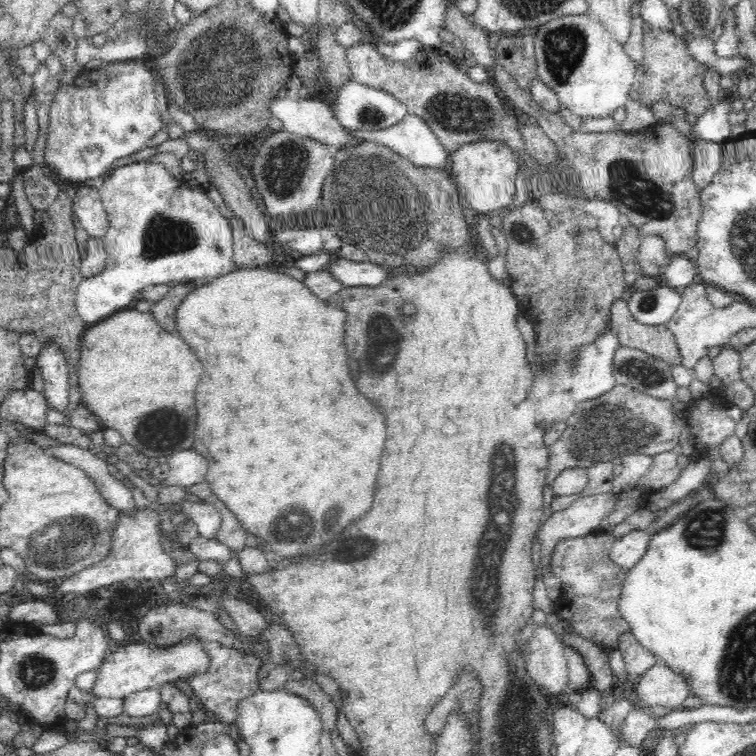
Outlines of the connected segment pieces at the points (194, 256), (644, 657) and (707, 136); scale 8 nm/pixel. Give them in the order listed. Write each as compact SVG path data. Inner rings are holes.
M148 160L128 164L126 166L118 166L115 170L110 170L110 172L97 183L97 189L99 190L99 196L104 209L106 210L107 222L109 224L106 236L101 238L104 248L106 249L106 252L108 252L108 258L105 260L105 268L103 269L103 272L96 274L94 277L84 278L84 280L78 285L75 305L78 316L84 321L84 326L90 327L103 321L114 313L128 309L128 306L130 306L132 302L137 301L138 292L140 292L142 288L146 288L146 286L154 284L188 284L197 279L202 280L210 279L211 277L225 276L227 273L235 270L234 266L236 266L236 256L233 251L234 241L229 220L224 217L224 215L220 214L218 208L214 206L214 202L208 198L207 190L192 189L186 181L172 178L163 165L153 164Z
M631 632L620 635L618 641L628 675L642 677L648 668L652 668L654 664L659 662L654 654L646 651L646 648L638 643Z
M729 99L718 100L713 107L709 106L706 108L706 112L703 112L699 117L697 117L696 122L691 126L691 128L699 140L721 144L733 138L735 133L734 129L728 126L727 123L728 103Z

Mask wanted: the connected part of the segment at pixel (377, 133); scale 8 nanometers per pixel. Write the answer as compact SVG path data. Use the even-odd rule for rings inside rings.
M407 113L398 124L394 124L394 126L390 126L390 128L382 130L374 130L373 132L350 131L350 129L347 128L346 132L348 132L350 136L354 136L356 140L377 143L384 148L387 147L390 151L402 156L408 163L412 163L412 165L416 167L434 168L443 171L444 168L449 168L450 153L446 152L442 143L440 143L436 135L432 133L432 129L427 125L427 122L424 122L424 119L418 115L414 116L413 114Z

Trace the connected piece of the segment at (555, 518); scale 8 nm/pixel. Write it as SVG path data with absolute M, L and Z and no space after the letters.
M604 493L592 496L578 497L568 508L554 512L547 521L536 530L537 539L541 544L541 569L543 574L543 582L548 598L554 602L562 592L561 580L551 570L551 554L555 549L556 543L562 542L564 539L580 538L589 534L601 532L600 522L609 514L614 512L618 502L616 493Z

